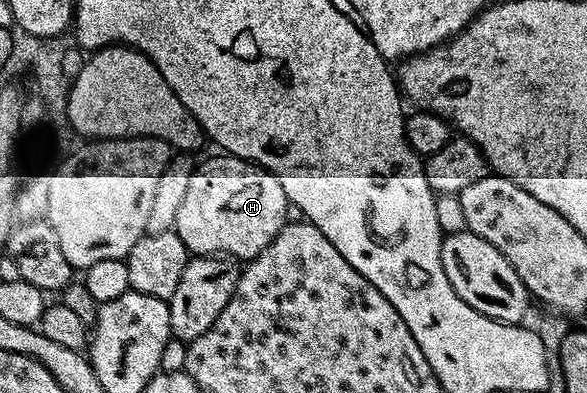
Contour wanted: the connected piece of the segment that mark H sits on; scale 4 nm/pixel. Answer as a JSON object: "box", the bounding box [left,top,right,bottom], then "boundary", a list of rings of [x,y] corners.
{"box":[175,156,290,260],"boundary":[[[220,156],[205,162],[194,169],[191,184],[187,184],[187,196],[179,208],[175,232],[179,240],[193,256],[228,256],[233,260],[251,260],[275,240],[277,233],[290,217],[289,197],[283,192],[283,184],[269,170],[245,161],[243,158]]]}

